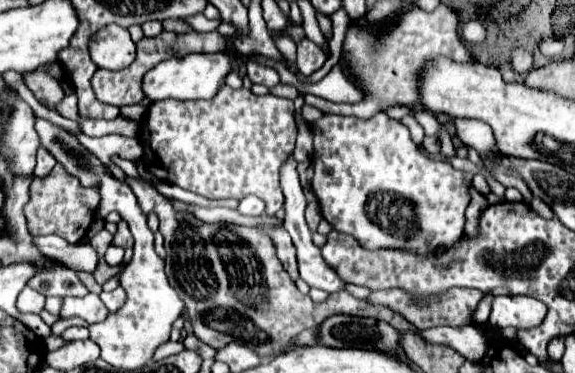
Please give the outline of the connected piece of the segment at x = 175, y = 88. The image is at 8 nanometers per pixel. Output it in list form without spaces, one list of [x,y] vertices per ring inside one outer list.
[[[225,51],[219,53],[191,53],[185,57],[173,57],[161,61],[143,77],[143,93],[149,101],[177,99],[177,101],[197,101],[209,99],[223,85],[225,75],[231,71],[231,57]]]

